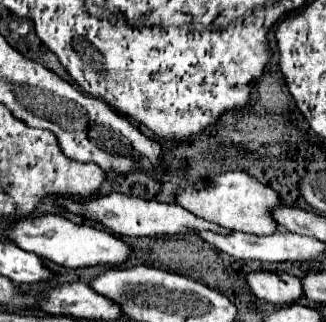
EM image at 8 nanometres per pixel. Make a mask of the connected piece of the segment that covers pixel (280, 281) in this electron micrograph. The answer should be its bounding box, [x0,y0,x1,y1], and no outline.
[245,270,303,306]

